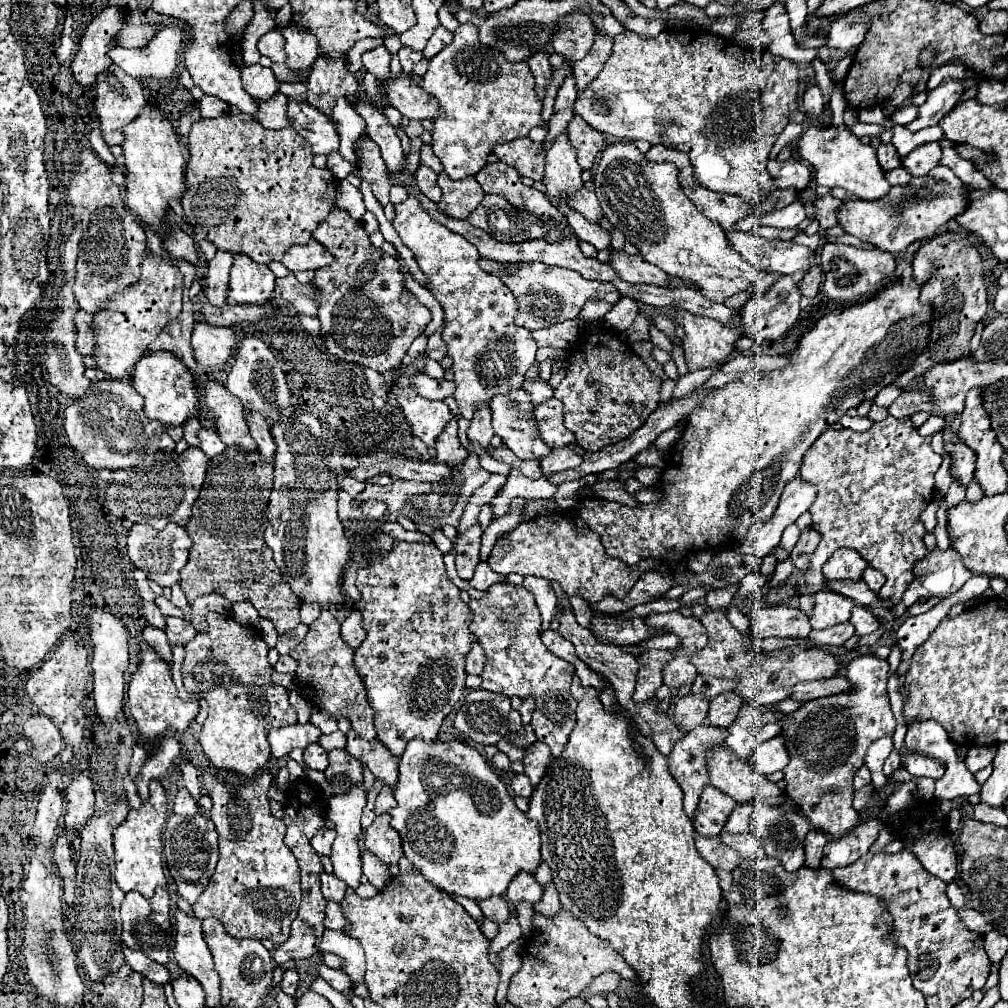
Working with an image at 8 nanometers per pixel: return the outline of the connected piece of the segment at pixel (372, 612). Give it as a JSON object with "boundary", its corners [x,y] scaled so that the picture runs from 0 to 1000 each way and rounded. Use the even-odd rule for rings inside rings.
{"boundary":[[[395,538],[381,556],[357,563],[353,577],[359,585],[359,593],[353,597],[353,603],[359,607],[359,619],[365,629],[355,641],[351,655],[357,671],[361,673],[365,694],[371,704],[375,734],[397,752],[403,738],[411,732],[431,738],[440,710],[444,710],[460,690],[460,651],[464,649],[466,639],[472,637],[464,623],[470,609],[466,609],[464,599],[456,595],[456,583],[442,571],[438,548],[431,540]]]}

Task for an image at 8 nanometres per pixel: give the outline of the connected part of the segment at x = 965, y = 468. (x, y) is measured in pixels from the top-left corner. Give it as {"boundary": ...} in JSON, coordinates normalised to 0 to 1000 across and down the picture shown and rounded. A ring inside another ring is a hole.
{"boundary":[[[940,429],[937,431],[937,442],[944,452],[942,470],[946,478],[952,478],[958,484],[966,474],[966,448],[960,442],[954,442],[950,435],[942,435]]]}

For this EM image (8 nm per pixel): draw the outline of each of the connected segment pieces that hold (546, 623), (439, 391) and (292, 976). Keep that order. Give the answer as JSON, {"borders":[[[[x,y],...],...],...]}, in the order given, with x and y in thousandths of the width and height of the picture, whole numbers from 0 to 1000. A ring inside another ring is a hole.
{"borders":[[[[522,571],[518,581],[522,585],[526,585],[532,593],[532,601],[536,603],[536,611],[538,611],[538,621],[536,625],[546,625],[546,617],[550,613],[550,607],[552,607],[552,591],[550,591],[550,585],[546,581],[546,577],[542,573],[534,573],[534,571]]],[[[413,369],[411,373],[407,373],[407,383],[423,397],[439,398],[450,390],[450,379],[444,377],[431,377],[421,369]]],[[[292,960],[284,962],[284,964],[280,966],[280,972],[278,972],[276,978],[278,978],[280,984],[284,984],[286,988],[292,988],[292,986],[294,986],[294,980],[296,980],[296,964],[294,964]]]]}

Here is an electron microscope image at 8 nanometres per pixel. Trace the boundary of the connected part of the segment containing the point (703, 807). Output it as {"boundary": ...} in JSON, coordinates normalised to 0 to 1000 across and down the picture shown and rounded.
{"boundary":[[[700,780],[687,813],[690,825],[700,831],[712,829],[720,812],[726,808],[728,802],[730,802],[730,796],[722,788],[716,788],[708,780]]]}

